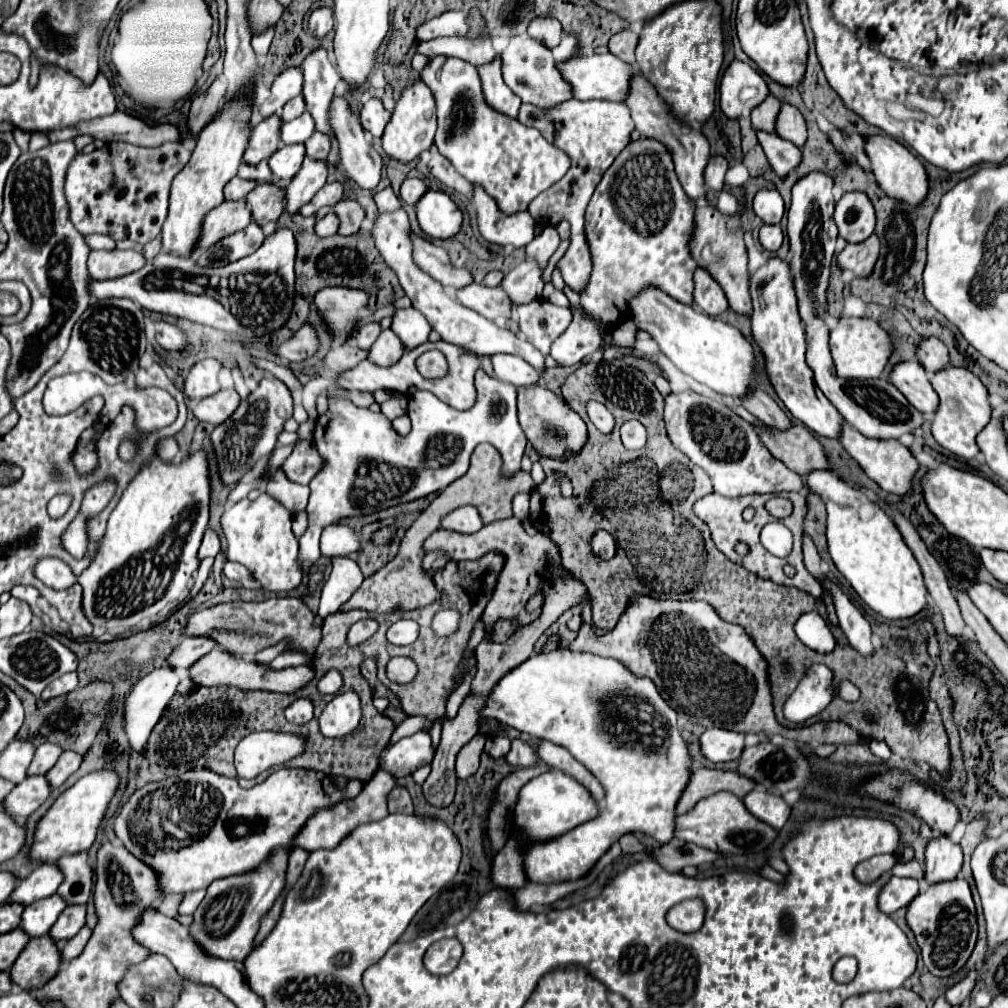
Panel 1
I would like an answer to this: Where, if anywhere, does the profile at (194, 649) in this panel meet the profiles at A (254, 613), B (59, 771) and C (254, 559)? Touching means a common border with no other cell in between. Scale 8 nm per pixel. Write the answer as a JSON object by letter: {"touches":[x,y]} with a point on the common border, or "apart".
{"A":{"touches":[202,635]},"B":"apart","C":"apart"}

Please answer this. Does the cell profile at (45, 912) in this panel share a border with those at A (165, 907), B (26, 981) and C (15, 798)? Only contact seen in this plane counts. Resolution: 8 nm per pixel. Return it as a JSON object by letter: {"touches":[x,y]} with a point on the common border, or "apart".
{"A":"apart","B":{"touches":[40,936]},"C":"apart"}

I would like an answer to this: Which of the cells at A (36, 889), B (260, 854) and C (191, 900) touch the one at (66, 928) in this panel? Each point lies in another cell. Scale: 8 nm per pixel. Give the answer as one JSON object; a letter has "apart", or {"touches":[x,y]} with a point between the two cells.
{"A":"apart","B":"apart","C":"apart"}

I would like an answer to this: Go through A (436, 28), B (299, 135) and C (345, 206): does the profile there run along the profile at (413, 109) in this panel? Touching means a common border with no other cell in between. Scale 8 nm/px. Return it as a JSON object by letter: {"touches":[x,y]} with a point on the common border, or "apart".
{"A":"apart","B":"apart","C":"apart"}

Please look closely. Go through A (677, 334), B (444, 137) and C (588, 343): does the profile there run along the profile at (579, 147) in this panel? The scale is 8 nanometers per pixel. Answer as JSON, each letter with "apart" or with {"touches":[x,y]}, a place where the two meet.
{"A":"apart","B":{"touches":[555,146]},"C":{"touches":[584,217]}}

